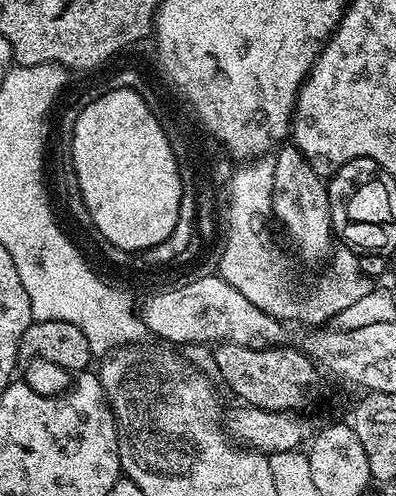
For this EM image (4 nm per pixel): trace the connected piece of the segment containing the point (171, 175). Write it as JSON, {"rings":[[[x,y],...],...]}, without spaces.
{"rings":[[[113,87],[104,90],[96,101],[90,102],[78,114],[73,130],[72,154],[73,170],[86,210],[89,211],[91,227],[97,228],[103,239],[131,254],[140,254],[146,248],[158,246],[158,242],[162,242],[162,238],[168,237],[170,230],[174,230],[186,184],[180,180],[176,158],[159,118],[139,93],[133,89]]]}

